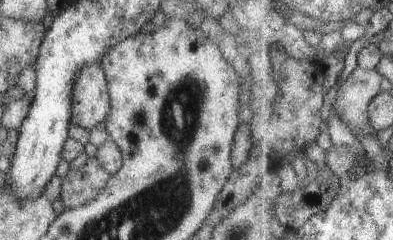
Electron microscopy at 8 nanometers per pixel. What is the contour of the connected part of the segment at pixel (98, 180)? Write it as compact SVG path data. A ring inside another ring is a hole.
M88 157L79 169L70 169L60 180L59 199L64 210L82 206L91 201L103 189L110 174L96 160Z

